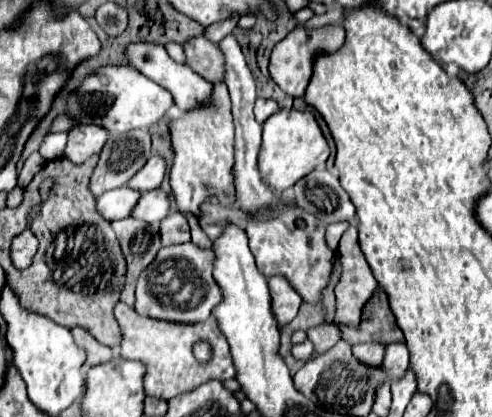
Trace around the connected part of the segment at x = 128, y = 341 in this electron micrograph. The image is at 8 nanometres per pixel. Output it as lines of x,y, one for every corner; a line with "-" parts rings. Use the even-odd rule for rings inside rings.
119,301
115,307
115,317
123,331
123,343
121,343
121,357
135,359
145,363
145,391
149,397
157,399
171,399
179,393
189,393
191,389
197,389
203,385
203,381
209,381
213,377
217,379
233,379
237,375
233,367
233,357
229,353
227,339
223,337
221,329
215,325
215,317
209,317
203,323
175,323
175,321
159,321
145,315
139,315
133,307
-
197,341
209,341
213,345
213,359
209,363
199,363
193,357
191,347

